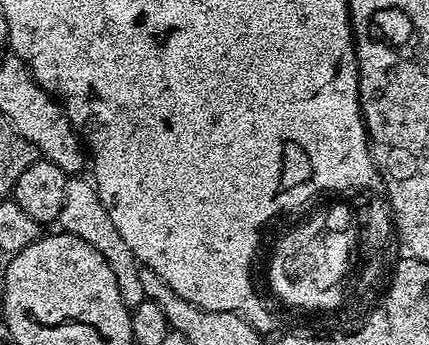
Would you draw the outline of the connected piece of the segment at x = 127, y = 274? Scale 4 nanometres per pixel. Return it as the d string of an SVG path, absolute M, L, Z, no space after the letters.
M80 174L68 176L66 182L66 198L62 198L62 210L58 221L59 227L65 232L73 233L78 238L90 242L106 262L110 262L110 270L114 270L114 282L118 282L118 294L122 294L122 302L131 310L145 299L141 280L138 279L140 264L136 256L122 242L122 234L118 234L118 229L114 226L114 221L110 219L110 214L106 214L106 206L102 206L102 198L98 198L98 190L91 179Z

